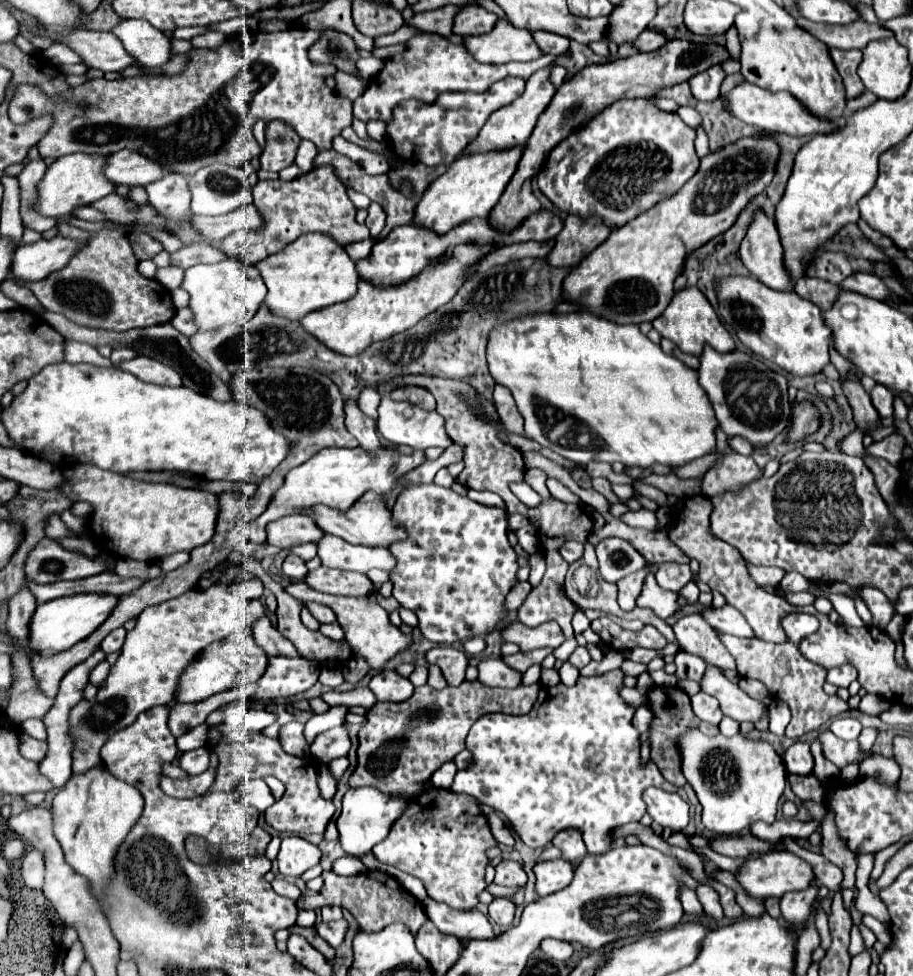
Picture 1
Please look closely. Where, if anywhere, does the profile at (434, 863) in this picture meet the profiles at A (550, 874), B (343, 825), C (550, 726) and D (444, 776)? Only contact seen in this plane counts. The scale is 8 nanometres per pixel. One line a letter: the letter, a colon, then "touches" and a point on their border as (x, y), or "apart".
A: apart
B: touches (391, 827)
C: touches (466, 795)
D: touches (441, 788)

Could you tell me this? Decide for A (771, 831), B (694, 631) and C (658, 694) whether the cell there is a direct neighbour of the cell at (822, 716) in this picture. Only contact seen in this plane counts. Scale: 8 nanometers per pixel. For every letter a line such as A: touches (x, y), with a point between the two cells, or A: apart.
A: apart
B: touches (727, 650)
C: apart

